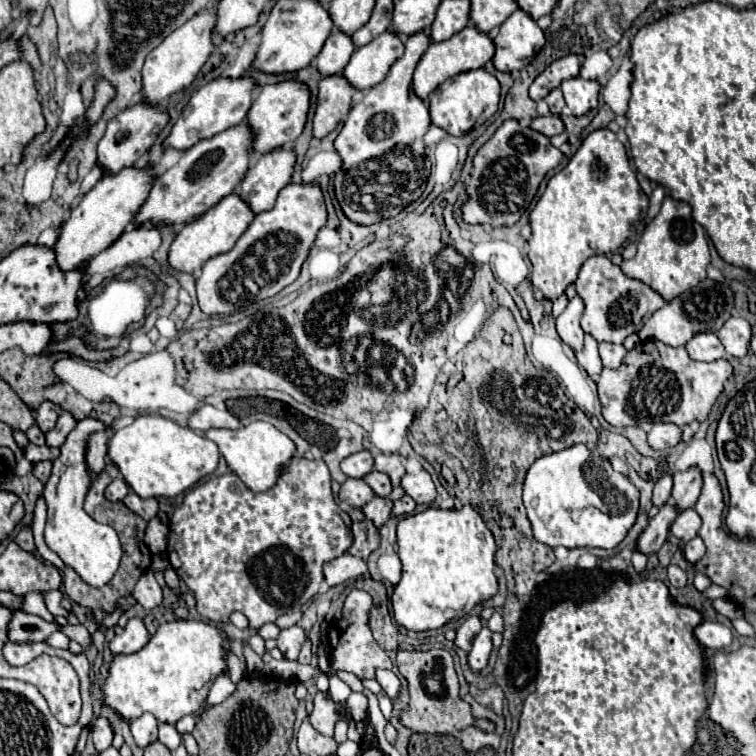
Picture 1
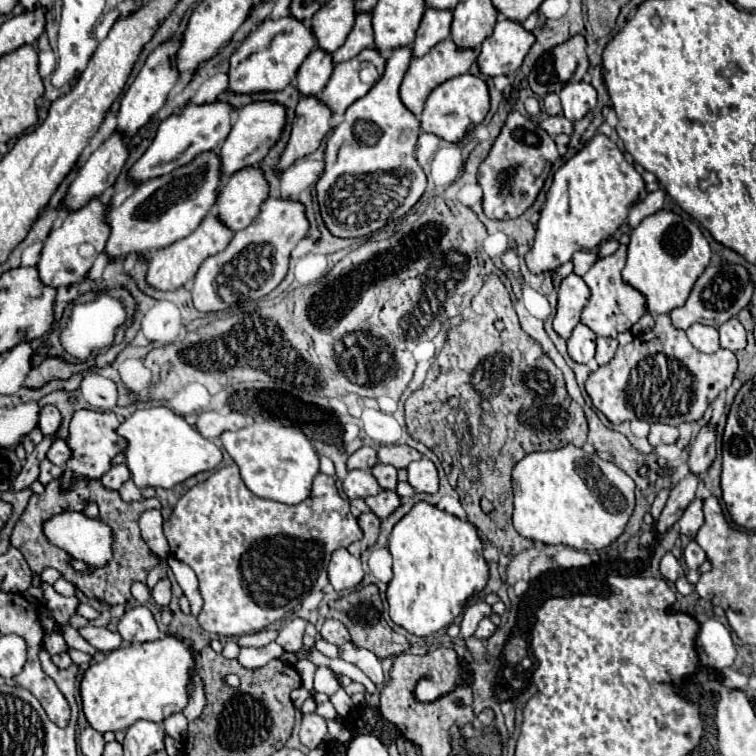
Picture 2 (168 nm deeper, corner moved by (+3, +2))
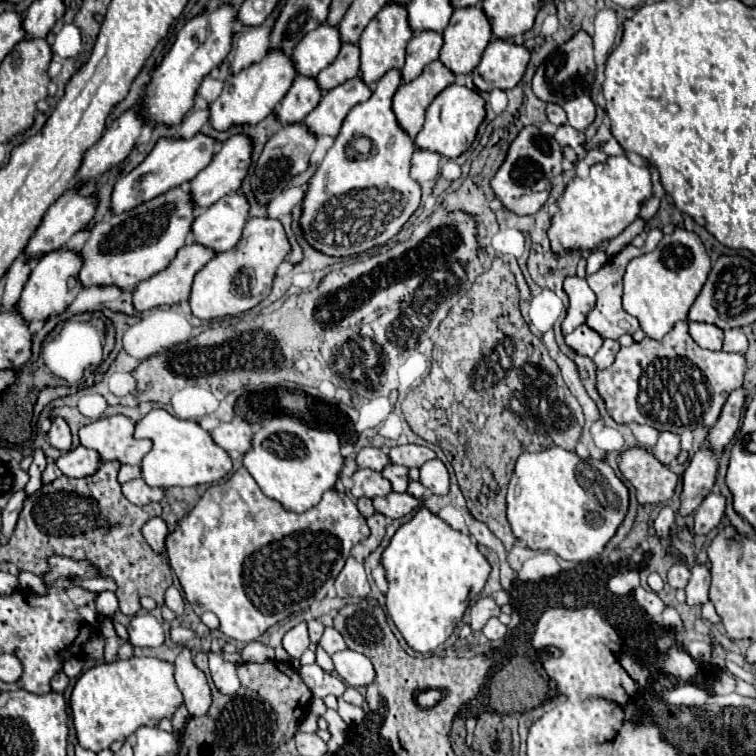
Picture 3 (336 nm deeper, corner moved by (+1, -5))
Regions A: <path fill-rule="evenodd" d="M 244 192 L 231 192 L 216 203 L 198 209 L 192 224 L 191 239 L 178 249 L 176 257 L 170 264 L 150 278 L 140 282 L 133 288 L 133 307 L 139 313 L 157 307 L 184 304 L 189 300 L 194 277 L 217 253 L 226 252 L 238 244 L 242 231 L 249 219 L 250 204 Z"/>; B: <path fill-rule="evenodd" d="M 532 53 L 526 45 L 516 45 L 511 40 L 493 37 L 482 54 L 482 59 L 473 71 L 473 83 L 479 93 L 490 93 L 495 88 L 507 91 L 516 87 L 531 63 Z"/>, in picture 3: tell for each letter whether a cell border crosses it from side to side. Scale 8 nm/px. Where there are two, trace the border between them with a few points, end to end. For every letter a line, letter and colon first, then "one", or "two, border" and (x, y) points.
A: two, border (190, 239), (211, 247), (216, 253)
B: one

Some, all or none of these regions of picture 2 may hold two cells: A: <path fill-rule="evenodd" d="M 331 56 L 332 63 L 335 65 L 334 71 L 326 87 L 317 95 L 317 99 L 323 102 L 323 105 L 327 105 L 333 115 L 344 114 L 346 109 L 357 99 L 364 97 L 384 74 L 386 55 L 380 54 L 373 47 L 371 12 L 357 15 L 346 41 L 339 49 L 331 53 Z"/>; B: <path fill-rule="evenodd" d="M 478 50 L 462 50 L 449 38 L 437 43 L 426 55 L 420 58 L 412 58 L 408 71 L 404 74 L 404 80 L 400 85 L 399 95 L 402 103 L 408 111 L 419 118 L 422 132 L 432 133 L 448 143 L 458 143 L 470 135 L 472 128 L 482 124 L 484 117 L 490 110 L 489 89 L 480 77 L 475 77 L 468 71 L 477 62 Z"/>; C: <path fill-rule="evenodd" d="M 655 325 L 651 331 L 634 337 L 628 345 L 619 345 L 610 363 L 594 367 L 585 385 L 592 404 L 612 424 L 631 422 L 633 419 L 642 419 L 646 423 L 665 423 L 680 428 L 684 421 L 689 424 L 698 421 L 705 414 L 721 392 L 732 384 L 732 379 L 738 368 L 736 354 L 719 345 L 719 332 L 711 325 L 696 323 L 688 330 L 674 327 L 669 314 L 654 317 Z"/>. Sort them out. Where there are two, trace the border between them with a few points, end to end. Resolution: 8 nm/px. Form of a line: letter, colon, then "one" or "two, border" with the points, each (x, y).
A: two, border (372, 47), (363, 48), (352, 58), (338, 62), (335, 65)
B: two, border (469, 72), (457, 74), (438, 84), (427, 95), (419, 118)
C: two, border (685, 330), (684, 332), (689, 342), (702, 352), (711, 353), (720, 348)

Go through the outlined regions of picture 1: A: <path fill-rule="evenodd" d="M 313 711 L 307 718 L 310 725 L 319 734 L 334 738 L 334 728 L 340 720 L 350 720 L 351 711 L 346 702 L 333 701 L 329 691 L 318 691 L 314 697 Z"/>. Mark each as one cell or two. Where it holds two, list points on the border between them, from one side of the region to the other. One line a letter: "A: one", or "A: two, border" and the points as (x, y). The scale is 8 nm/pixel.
A: one

